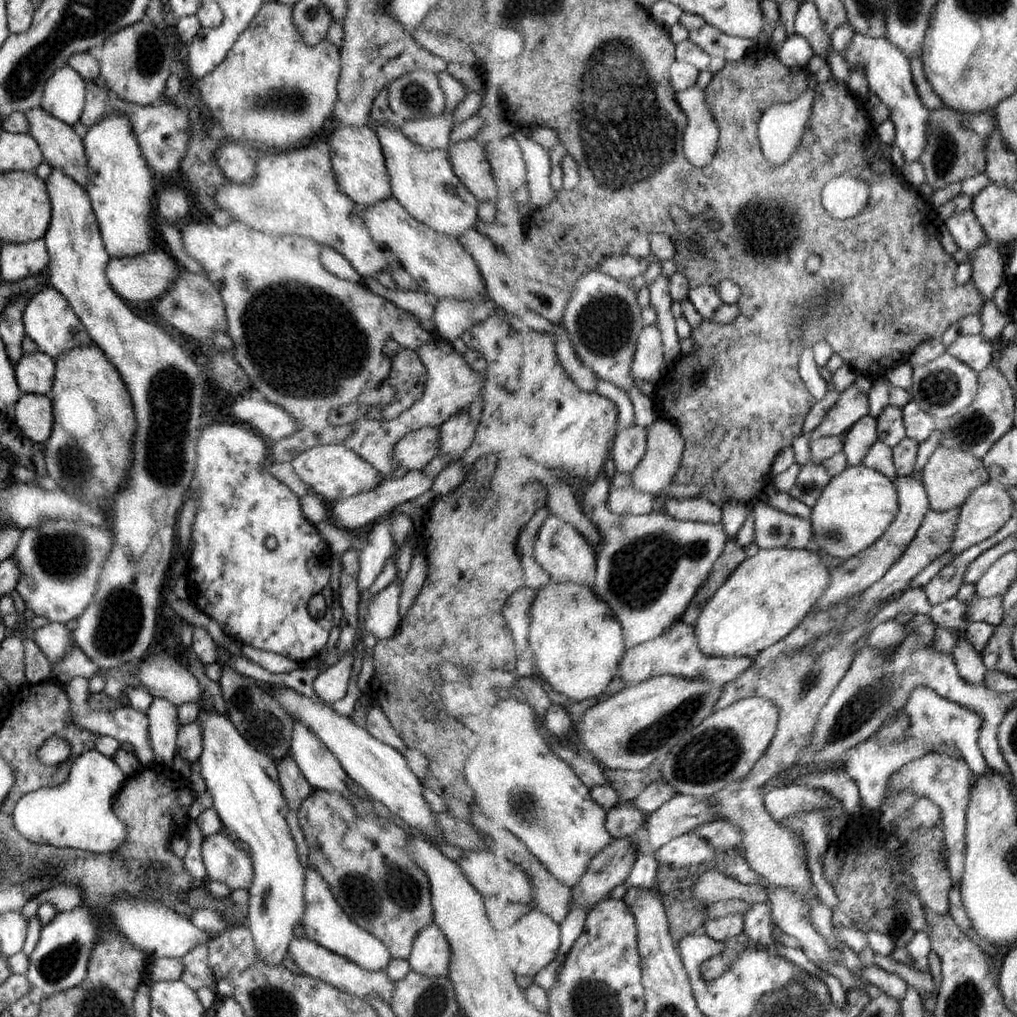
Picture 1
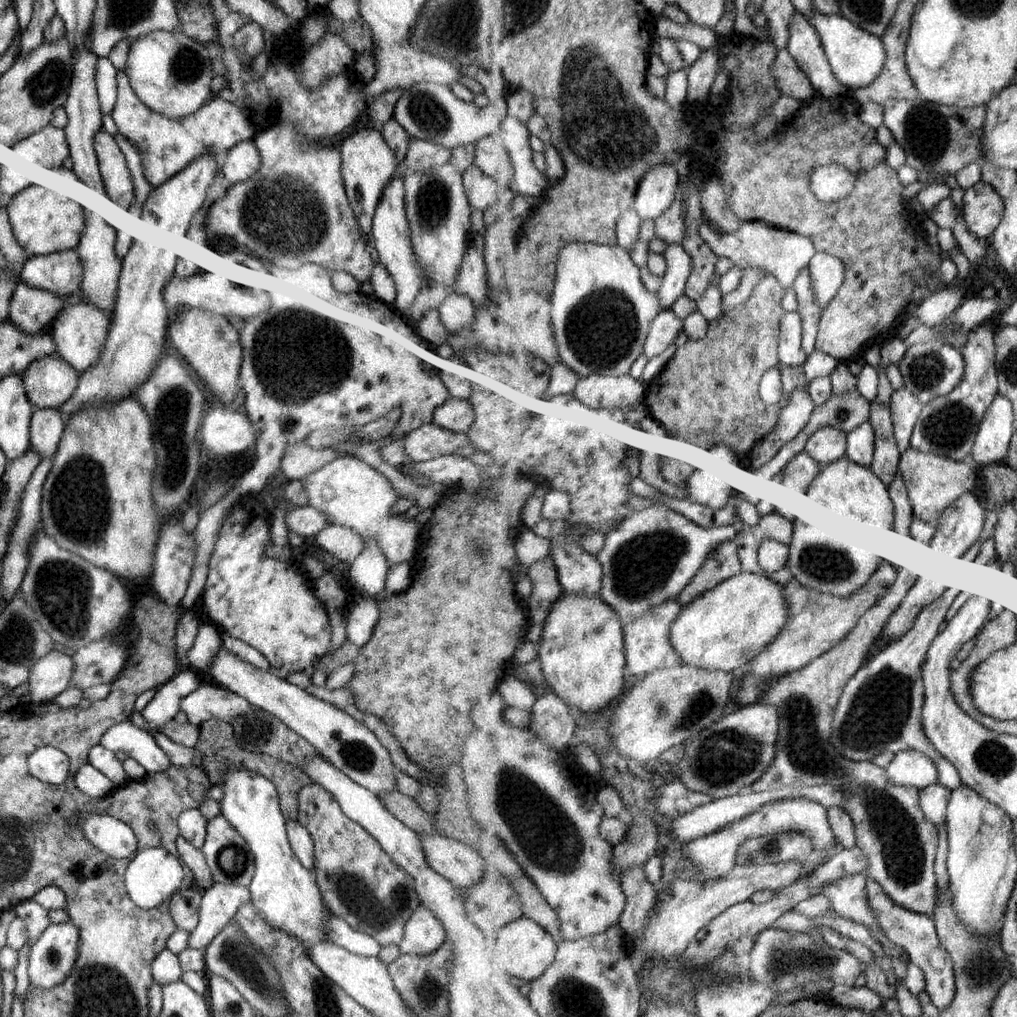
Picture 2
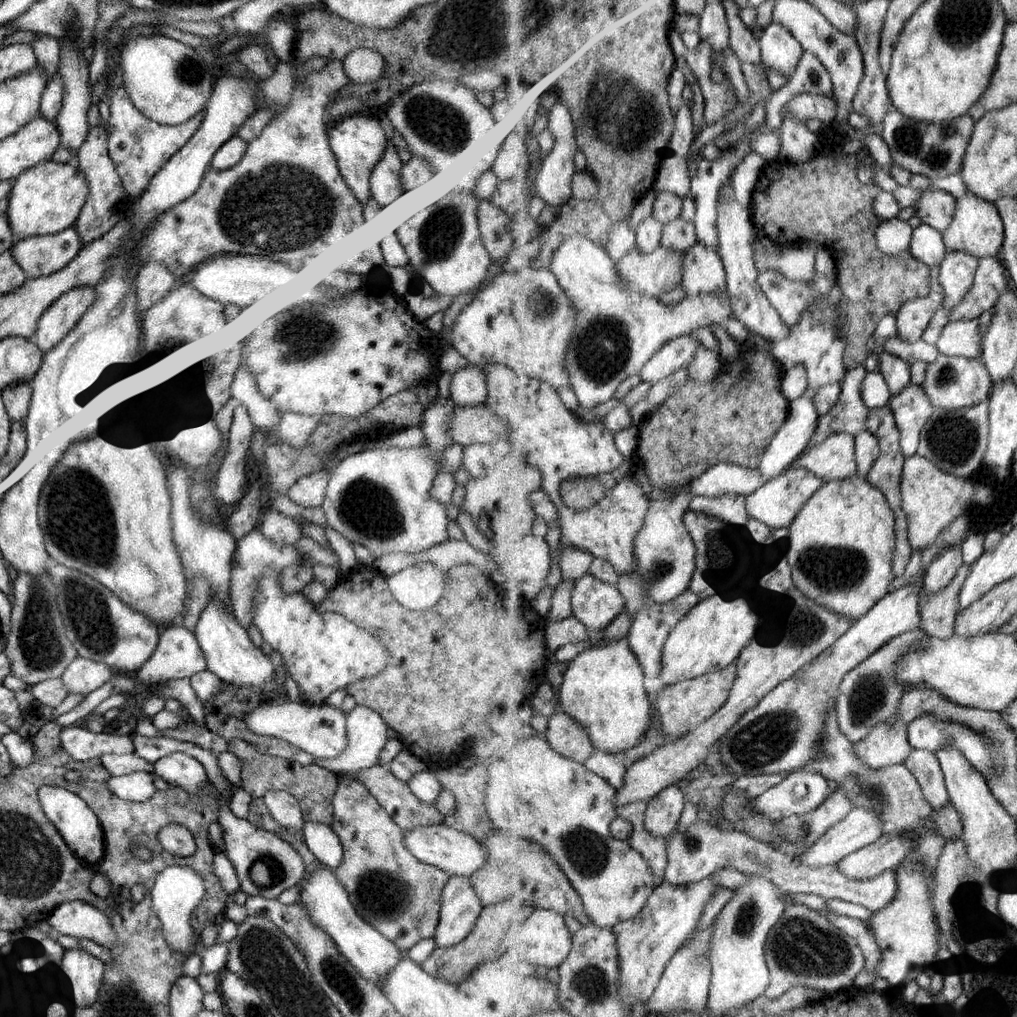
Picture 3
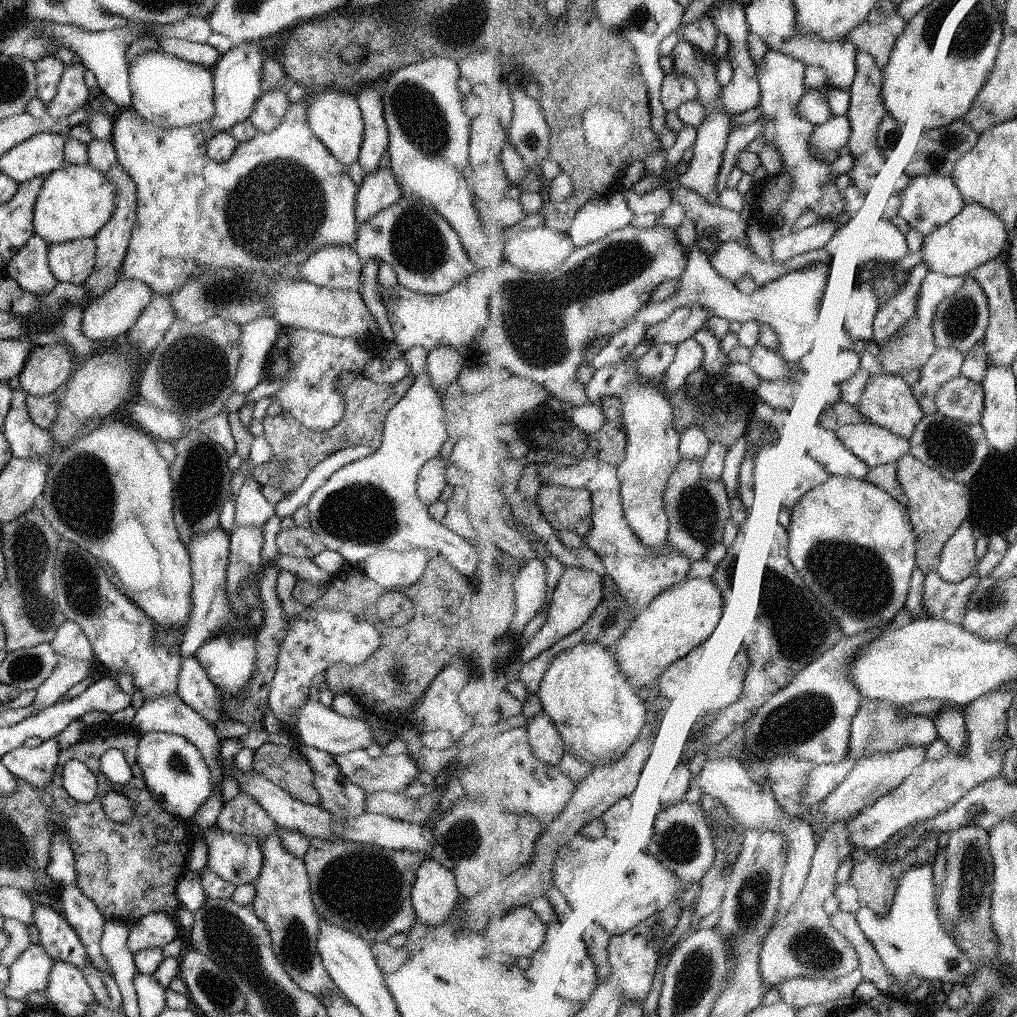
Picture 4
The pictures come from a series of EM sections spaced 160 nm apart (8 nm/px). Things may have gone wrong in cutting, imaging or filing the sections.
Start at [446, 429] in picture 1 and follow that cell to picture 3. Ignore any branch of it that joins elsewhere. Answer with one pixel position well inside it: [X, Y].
[468, 386]

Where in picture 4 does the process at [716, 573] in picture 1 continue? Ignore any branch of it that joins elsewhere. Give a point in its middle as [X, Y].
[699, 508]

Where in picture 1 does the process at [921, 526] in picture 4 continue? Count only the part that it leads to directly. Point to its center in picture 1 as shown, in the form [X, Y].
[953, 473]

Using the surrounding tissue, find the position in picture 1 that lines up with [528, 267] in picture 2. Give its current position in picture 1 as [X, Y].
[533, 263]

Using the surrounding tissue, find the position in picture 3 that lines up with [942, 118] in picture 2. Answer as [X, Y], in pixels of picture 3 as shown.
[932, 130]

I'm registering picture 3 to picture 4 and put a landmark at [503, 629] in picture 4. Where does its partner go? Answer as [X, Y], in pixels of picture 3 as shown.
[527, 648]

